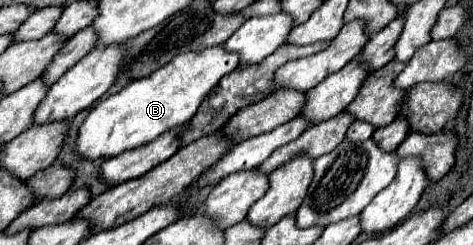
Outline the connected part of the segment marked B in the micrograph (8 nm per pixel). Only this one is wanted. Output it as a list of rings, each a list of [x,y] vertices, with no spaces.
[[[224,44],[208,46],[200,52],[184,52],[174,56],[166,66],[154,74],[130,82],[120,92],[102,100],[84,120],[76,140],[76,152],[84,158],[112,158],[126,150],[144,146],[158,138],[172,126],[186,124],[218,86],[220,78],[236,70],[240,64],[238,54],[228,52]]]

